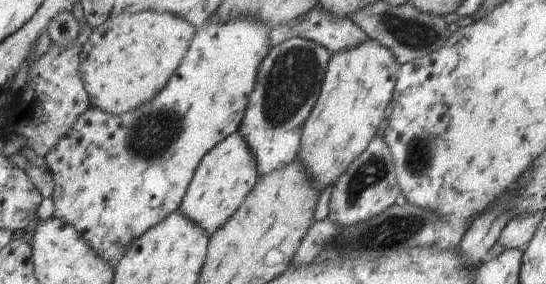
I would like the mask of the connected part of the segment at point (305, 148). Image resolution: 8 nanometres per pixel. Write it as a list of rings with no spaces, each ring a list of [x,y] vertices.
[[[369,38],[357,47],[331,53],[316,104],[304,123],[296,160],[303,166],[305,175],[320,194],[326,186],[336,184],[340,180],[350,163],[364,152],[376,132],[382,128],[380,124],[384,120],[384,110],[394,96],[399,66],[393,52],[383,47],[376,39]]]

